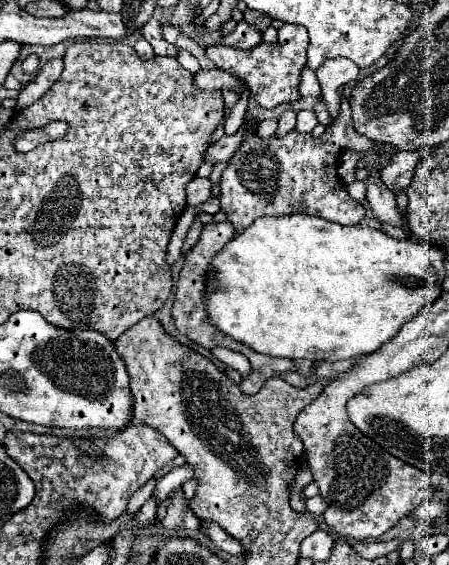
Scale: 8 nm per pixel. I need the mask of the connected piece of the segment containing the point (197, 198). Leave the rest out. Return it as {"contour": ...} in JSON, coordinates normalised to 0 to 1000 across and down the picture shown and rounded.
{"contour":[[[434,312],[421,326],[416,326],[416,365],[434,368],[443,361],[452,361],[457,354],[465,354],[470,347],[470,319],[465,315],[448,315]]]}

